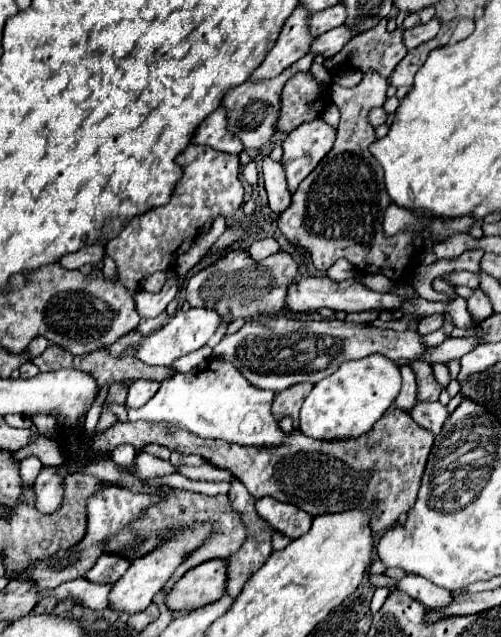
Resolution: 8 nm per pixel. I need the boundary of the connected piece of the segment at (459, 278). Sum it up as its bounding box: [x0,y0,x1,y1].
[442,272,480,288]

